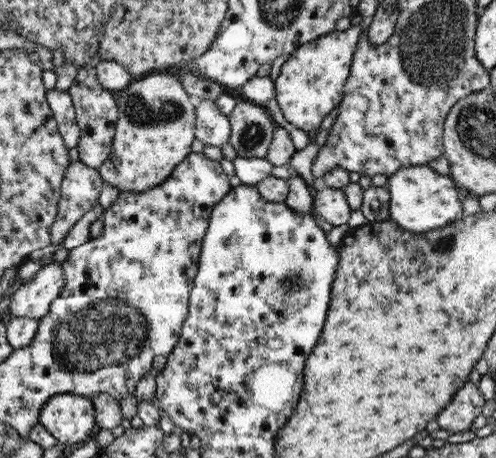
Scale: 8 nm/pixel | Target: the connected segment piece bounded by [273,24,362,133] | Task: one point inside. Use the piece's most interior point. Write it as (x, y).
(311, 83)

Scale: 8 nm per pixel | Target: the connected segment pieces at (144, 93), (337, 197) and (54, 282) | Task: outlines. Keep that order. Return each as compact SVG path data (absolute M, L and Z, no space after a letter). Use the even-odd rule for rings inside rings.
M158 73L135 78L126 88L111 91L118 107L116 134L113 136L113 152L106 162L97 168L105 185L114 185L122 192L143 192L157 187L173 175L175 169L191 153L190 146L196 140L196 103L185 91L176 75Z
M325 187L323 190L314 191L313 207L327 223L332 226L346 224L350 218L350 206L344 192Z
M58 262L43 264L40 271L11 295L11 317L42 319L65 286L64 267Z

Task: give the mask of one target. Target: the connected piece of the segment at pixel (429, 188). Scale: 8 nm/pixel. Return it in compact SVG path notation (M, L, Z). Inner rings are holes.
M429 165L404 167L389 176L386 188L390 196L390 219L406 231L427 233L462 220L462 202L454 182L448 176L436 174Z

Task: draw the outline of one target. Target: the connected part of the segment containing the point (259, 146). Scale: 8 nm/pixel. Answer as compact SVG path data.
M248 101L238 103L228 115L229 142L242 158L265 158L277 124L263 106Z

